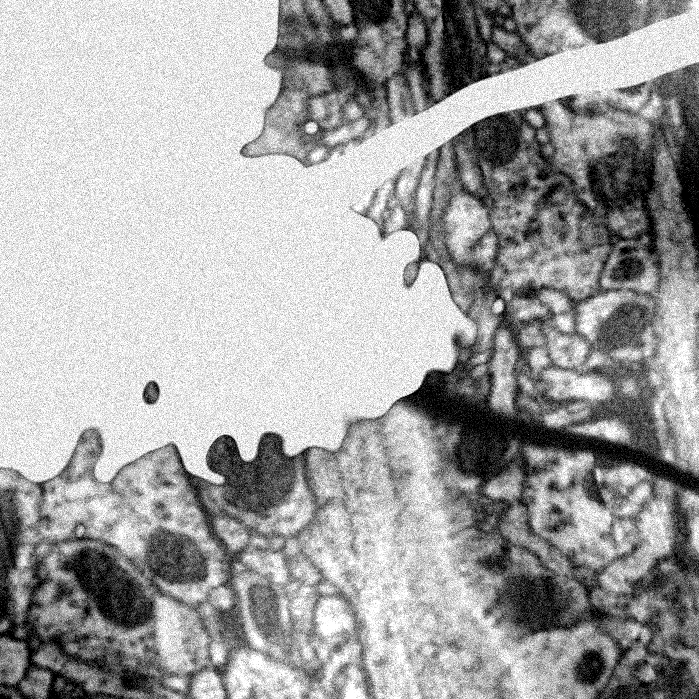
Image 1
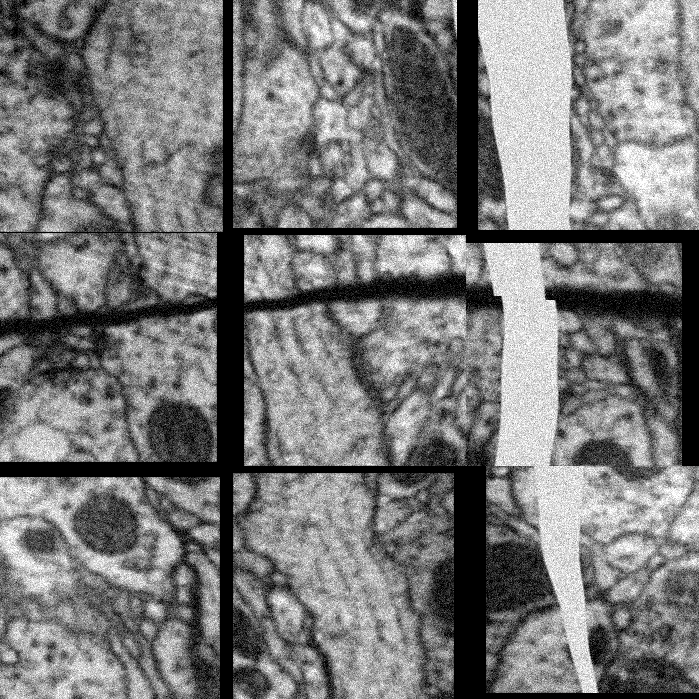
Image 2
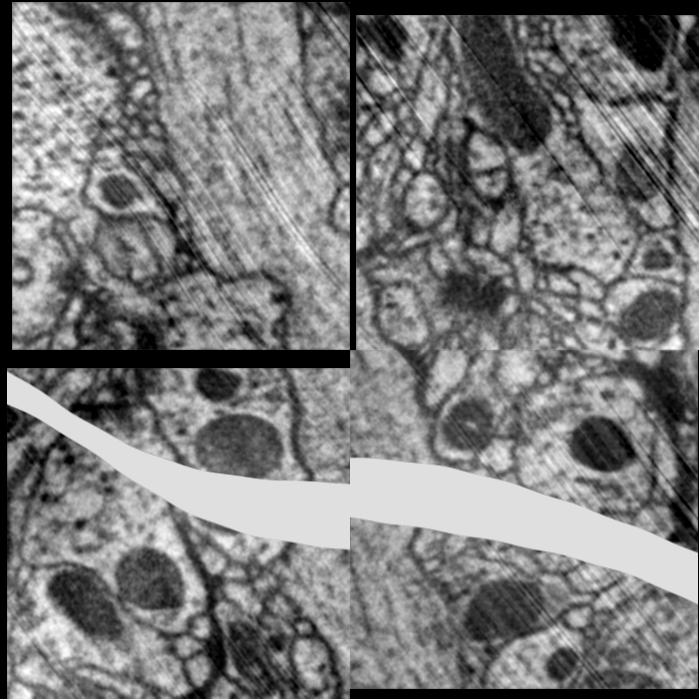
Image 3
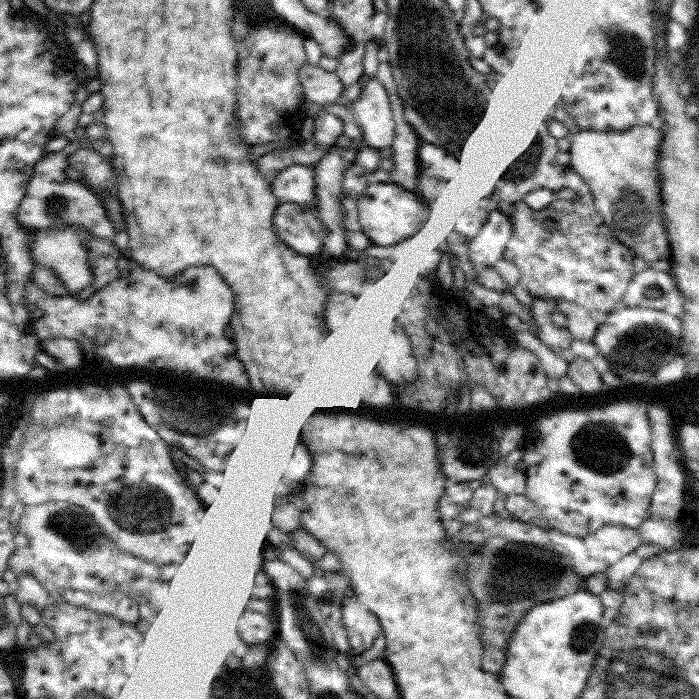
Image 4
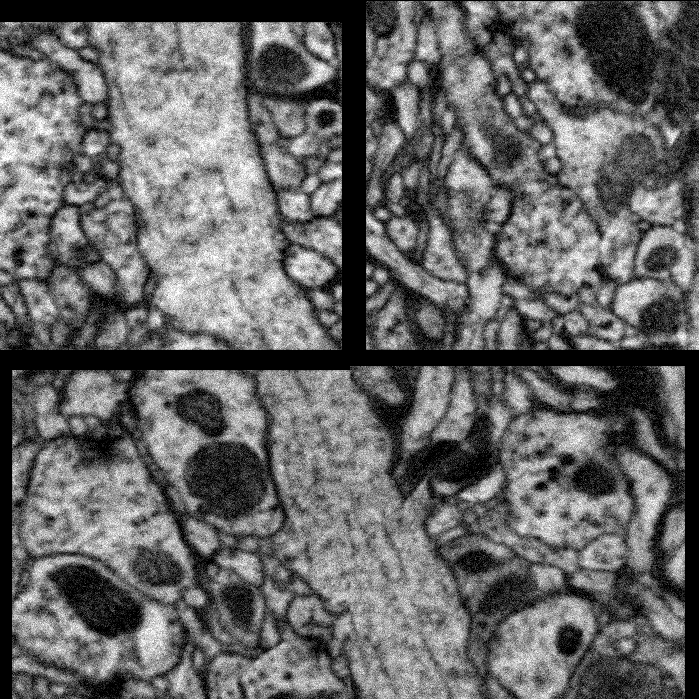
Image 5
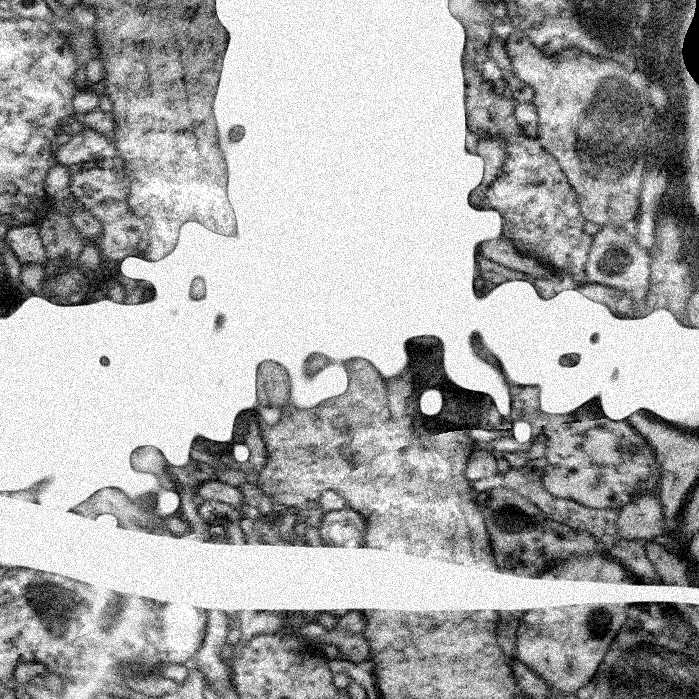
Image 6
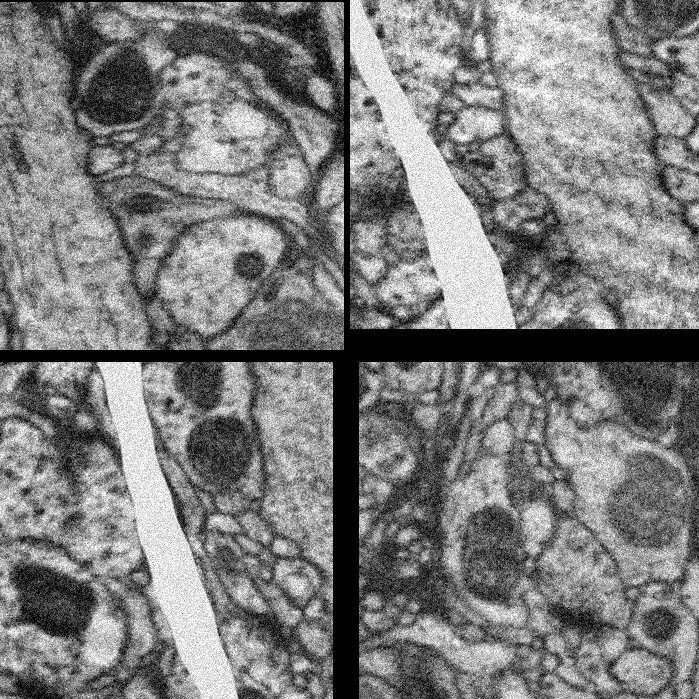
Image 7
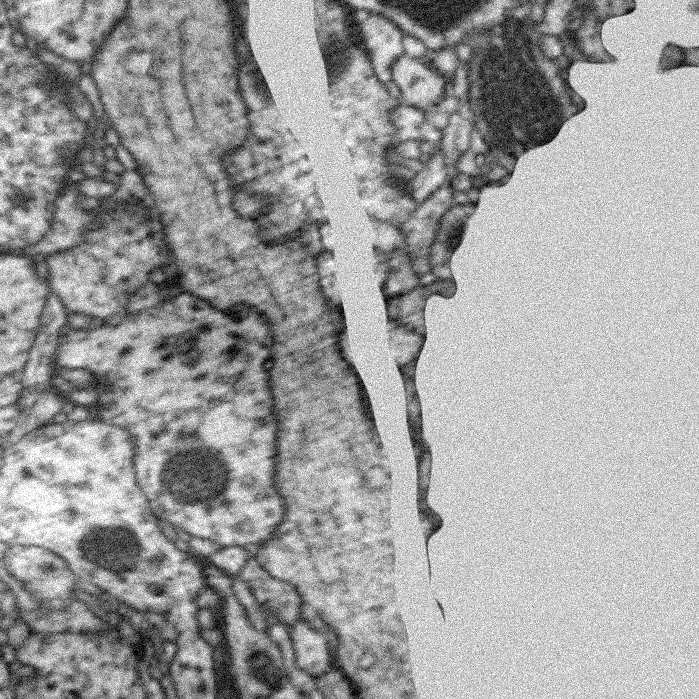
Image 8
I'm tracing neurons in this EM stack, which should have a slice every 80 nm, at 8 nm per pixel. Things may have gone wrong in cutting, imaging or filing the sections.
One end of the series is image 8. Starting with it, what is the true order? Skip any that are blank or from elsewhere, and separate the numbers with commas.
8, 2, 4, 3, 1, 5, 6, 7

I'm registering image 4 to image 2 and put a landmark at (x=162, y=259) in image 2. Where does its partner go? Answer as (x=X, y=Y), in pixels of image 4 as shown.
(x=156, y=234)

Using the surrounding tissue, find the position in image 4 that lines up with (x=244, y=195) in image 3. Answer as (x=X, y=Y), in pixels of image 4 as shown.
(x=181, y=200)

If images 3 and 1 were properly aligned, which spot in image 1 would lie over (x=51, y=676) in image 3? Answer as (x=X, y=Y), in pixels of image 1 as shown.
(x=71, y=656)

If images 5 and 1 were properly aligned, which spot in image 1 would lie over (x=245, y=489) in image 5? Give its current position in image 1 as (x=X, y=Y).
(x=272, y=478)

